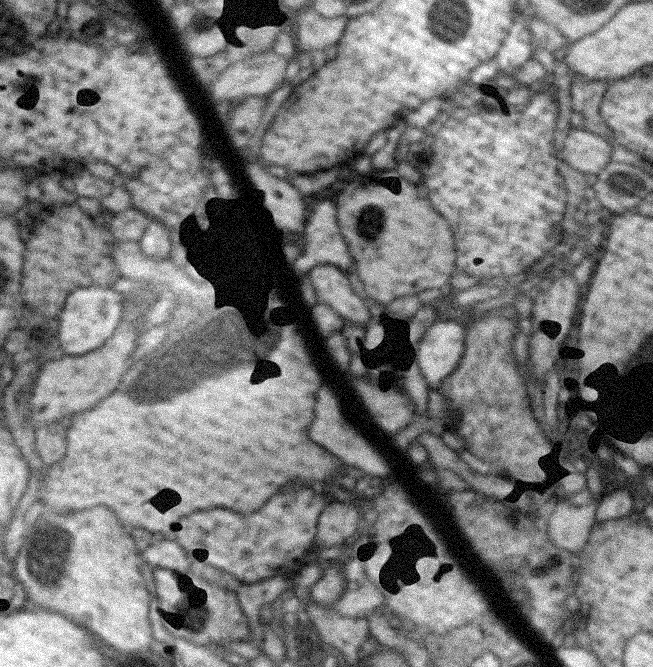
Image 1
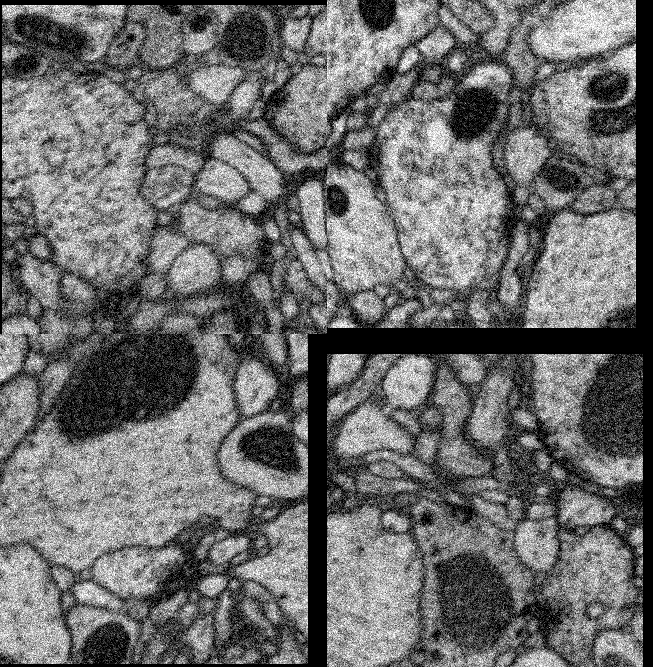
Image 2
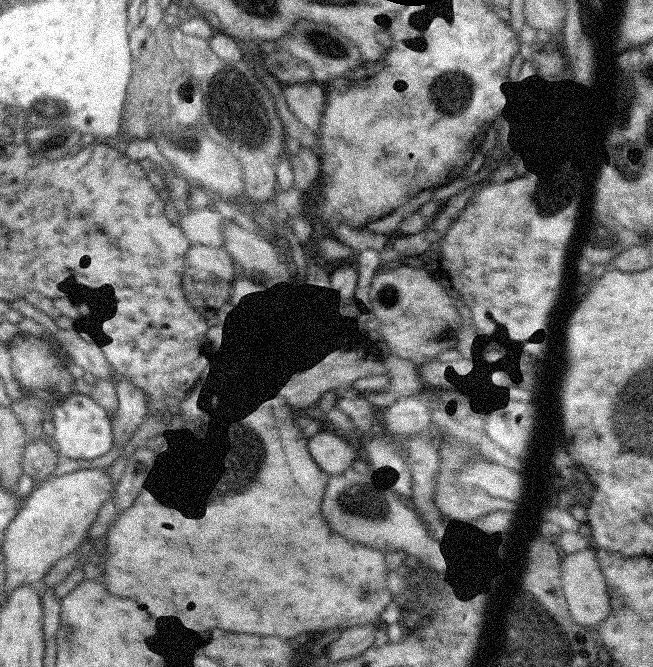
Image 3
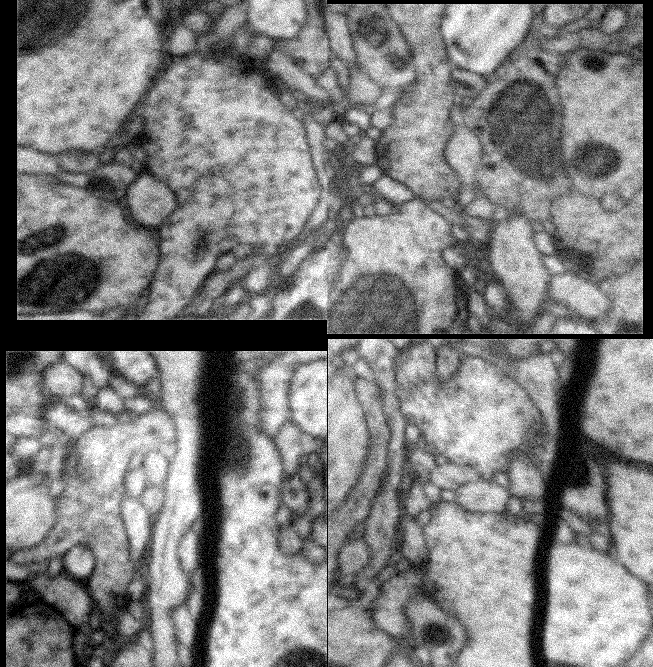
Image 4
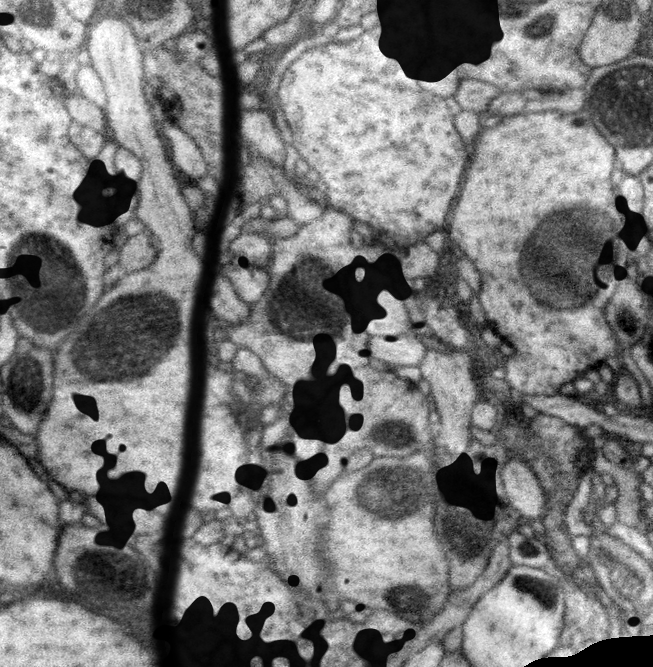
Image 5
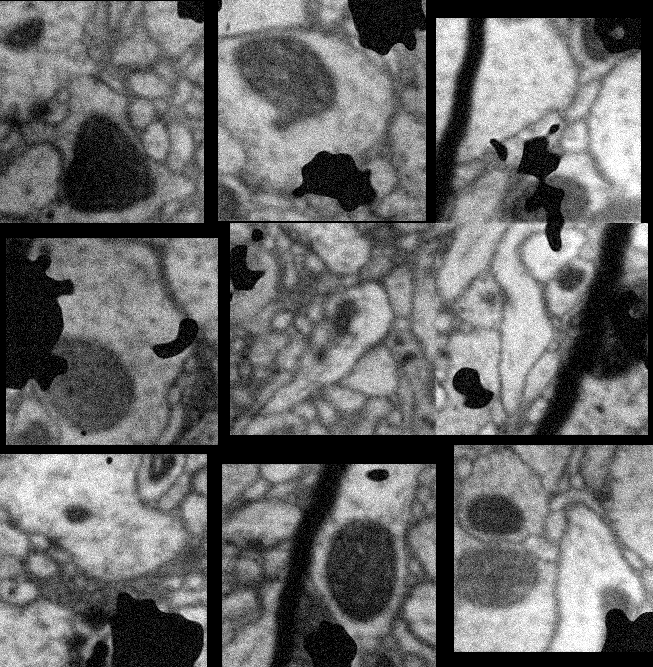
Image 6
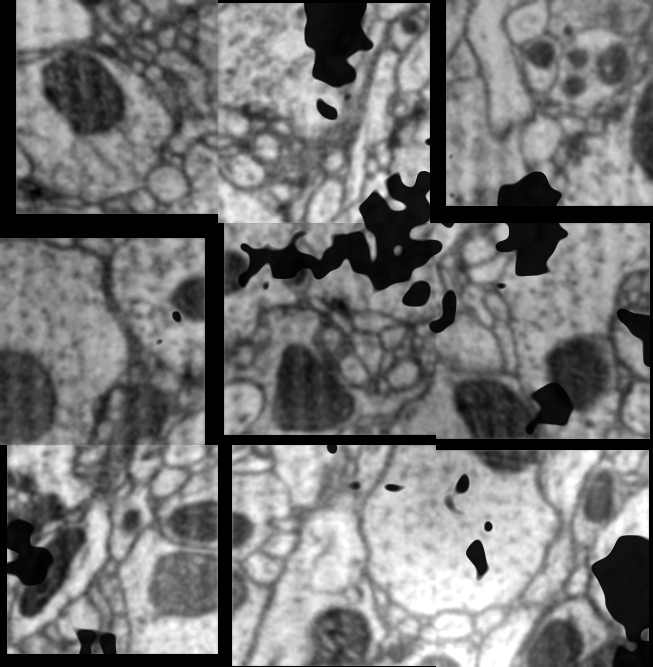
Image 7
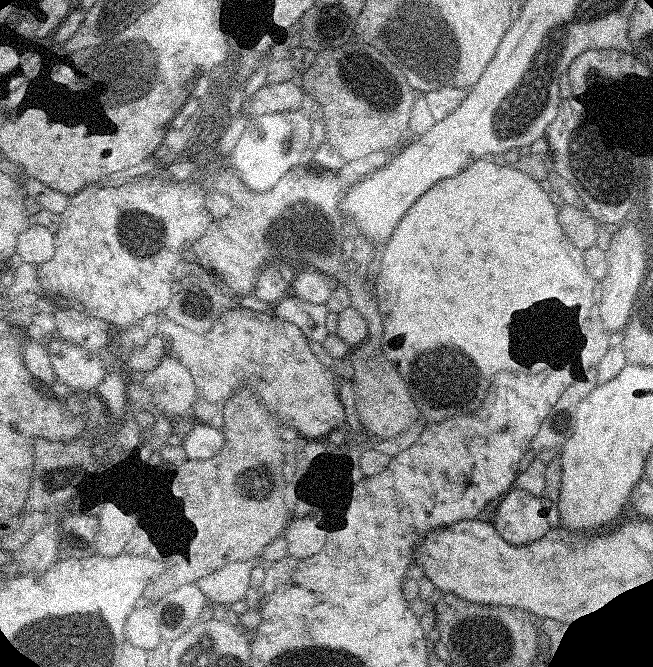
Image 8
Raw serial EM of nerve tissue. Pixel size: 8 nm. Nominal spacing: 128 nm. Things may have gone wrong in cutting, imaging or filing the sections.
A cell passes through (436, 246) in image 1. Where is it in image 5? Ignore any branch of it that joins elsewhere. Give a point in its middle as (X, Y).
(259, 130)

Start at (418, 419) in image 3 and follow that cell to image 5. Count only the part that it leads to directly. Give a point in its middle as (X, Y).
(250, 280)

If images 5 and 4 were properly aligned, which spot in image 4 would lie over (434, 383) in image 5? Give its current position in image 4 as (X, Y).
(530, 247)

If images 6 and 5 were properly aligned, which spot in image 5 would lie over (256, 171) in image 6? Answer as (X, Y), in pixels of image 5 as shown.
(568, 71)

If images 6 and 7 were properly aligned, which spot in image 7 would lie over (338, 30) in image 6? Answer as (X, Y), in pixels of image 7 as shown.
(126, 49)

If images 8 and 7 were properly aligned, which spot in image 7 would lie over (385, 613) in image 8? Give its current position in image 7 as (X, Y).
(631, 242)

